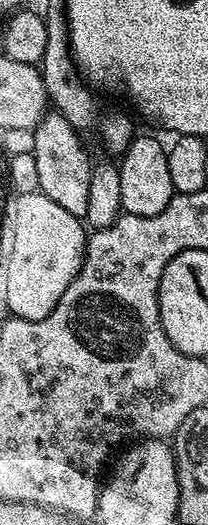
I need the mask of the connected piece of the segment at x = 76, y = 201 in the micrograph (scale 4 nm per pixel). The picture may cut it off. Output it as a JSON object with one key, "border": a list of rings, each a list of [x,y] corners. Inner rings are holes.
{"border":[[[51,111],[43,120],[35,126],[30,148],[37,159],[37,179],[39,180],[39,192],[43,193],[57,207],[65,207],[69,215],[82,219],[85,215],[85,207],[89,207],[89,179],[91,178],[91,166],[93,157],[87,154],[83,146],[80,130],[70,125],[62,113]]]}

